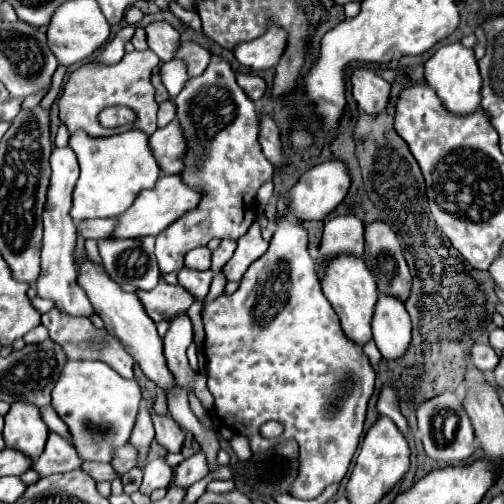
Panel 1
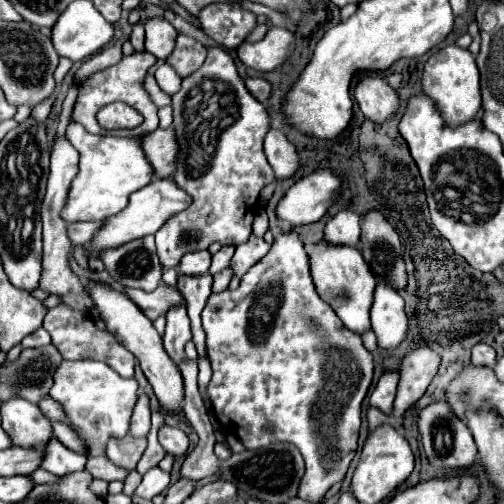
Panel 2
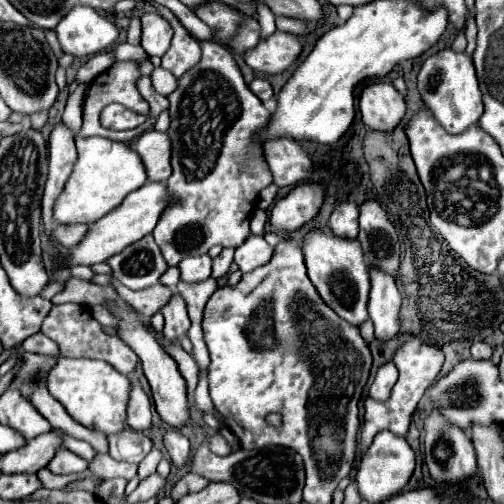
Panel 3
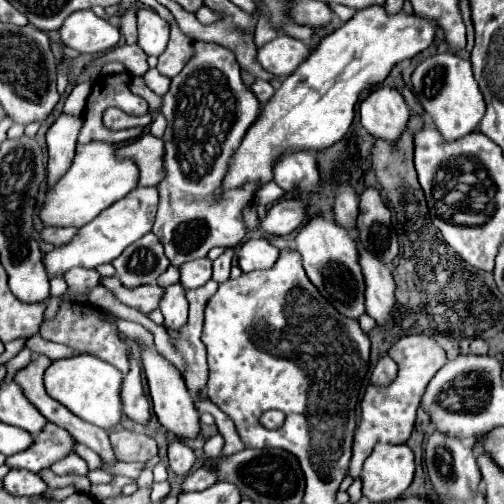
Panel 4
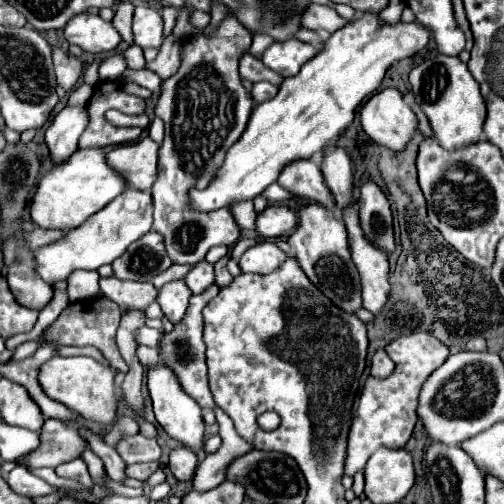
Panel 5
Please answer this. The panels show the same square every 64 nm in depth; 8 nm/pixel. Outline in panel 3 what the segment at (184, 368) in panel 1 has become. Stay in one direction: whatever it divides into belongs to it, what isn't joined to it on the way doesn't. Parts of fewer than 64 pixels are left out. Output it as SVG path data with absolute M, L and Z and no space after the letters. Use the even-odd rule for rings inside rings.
M172 294L168 304L160 312L162 312L164 320L166 320L164 336L168 340L176 342L176 338L186 334L190 320L188 320L188 312L186 312L186 302L184 302L184 298L180 294Z

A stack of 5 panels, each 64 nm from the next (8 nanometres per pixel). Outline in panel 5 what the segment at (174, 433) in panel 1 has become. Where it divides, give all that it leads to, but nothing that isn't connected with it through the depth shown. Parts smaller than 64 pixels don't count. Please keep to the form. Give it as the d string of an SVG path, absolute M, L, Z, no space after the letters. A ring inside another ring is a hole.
M188 448L172 450L172 454L170 454L170 470L176 476L176 480L192 482L196 468L198 468L198 458L196 458L196 454L192 450L188 450Z

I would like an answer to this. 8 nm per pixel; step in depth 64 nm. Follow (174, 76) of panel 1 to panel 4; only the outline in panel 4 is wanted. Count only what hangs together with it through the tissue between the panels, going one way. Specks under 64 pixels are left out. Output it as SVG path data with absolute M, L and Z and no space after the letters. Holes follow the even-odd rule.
M150 68L150 70L144 74L144 78L142 78L142 80L144 80L144 82L146 82L146 86L148 86L152 92L156 92L158 96L164 96L164 92L168 92L170 78L162 76L156 68Z

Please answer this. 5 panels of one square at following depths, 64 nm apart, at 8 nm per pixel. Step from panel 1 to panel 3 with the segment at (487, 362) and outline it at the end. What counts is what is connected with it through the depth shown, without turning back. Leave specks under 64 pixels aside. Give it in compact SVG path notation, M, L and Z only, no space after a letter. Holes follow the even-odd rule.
M474 342L472 344L472 358L476 360L486 360L492 356L492 348L486 342Z

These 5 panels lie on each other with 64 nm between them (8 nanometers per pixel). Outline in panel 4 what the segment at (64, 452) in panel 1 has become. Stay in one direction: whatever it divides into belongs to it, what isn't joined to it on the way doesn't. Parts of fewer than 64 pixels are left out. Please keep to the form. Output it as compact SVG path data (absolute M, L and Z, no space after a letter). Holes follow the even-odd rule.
M70 454L64 460L56 462L52 466L52 472L58 474L58 476L62 476L62 474L80 474L80 476L86 476L88 474L88 466L84 464L84 460L78 454Z

